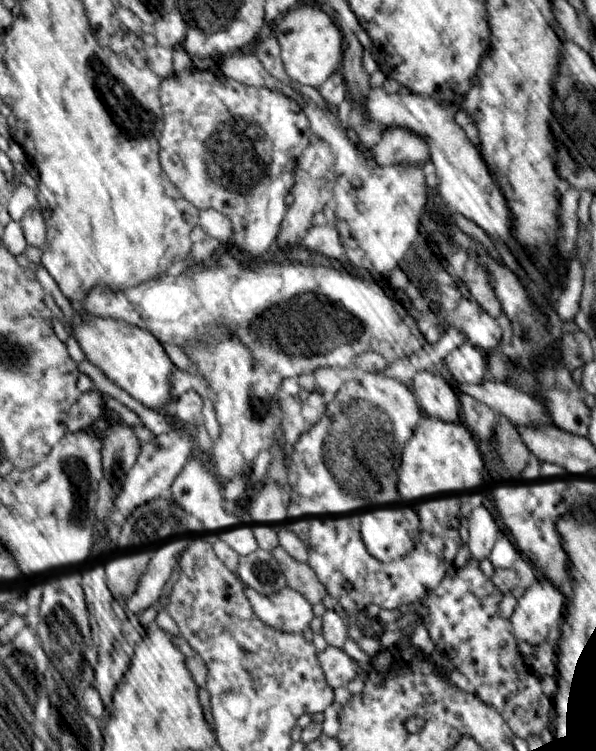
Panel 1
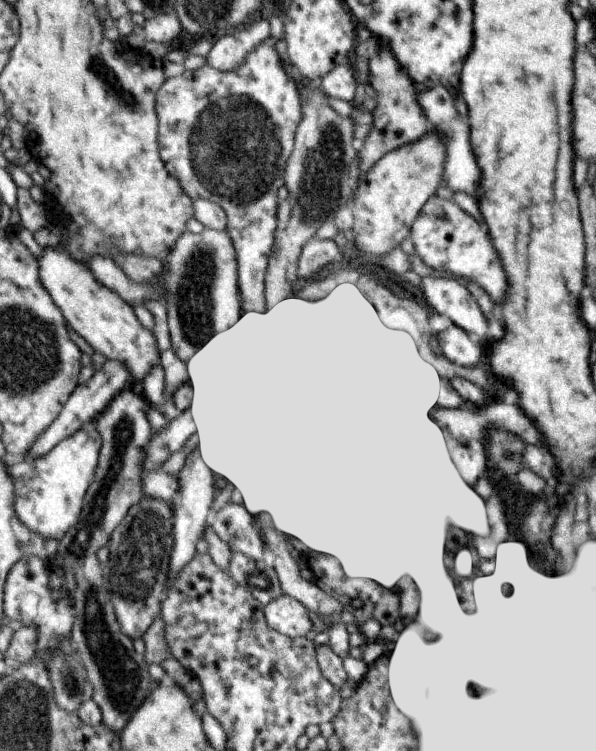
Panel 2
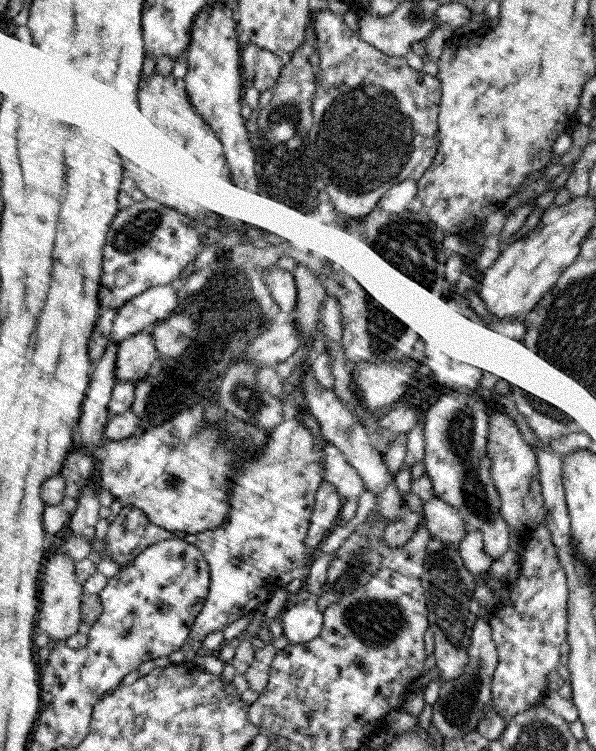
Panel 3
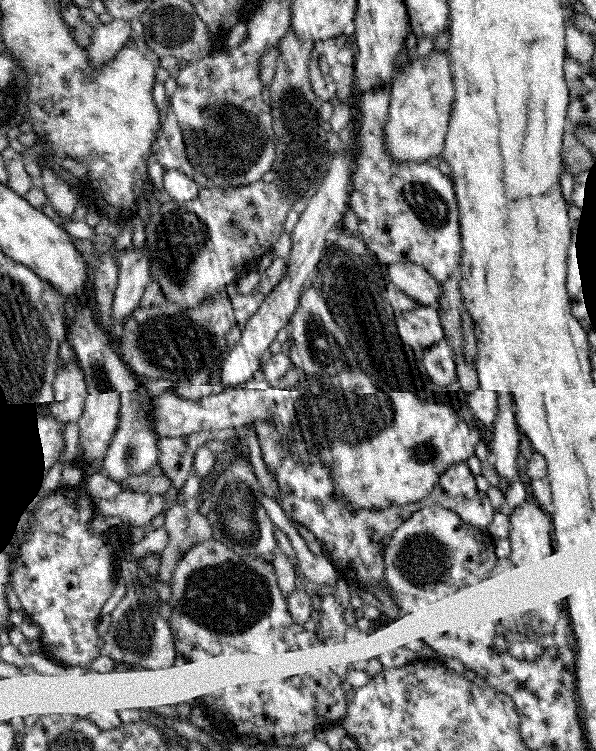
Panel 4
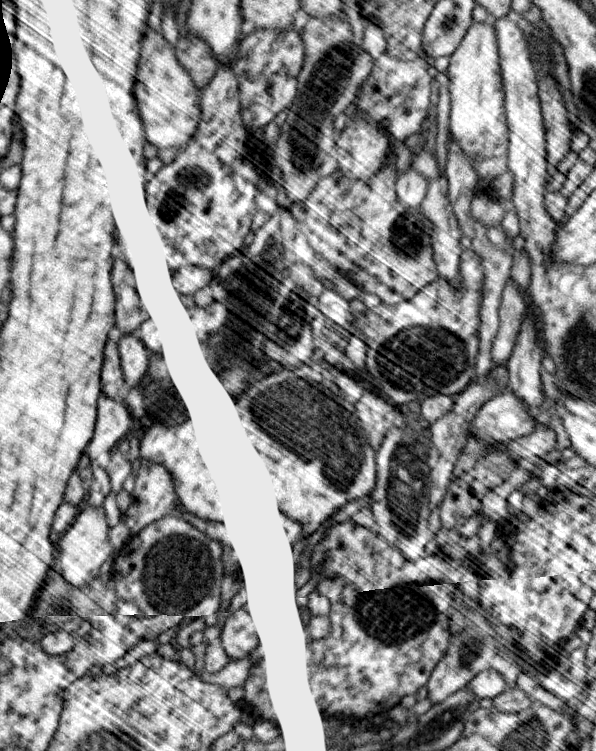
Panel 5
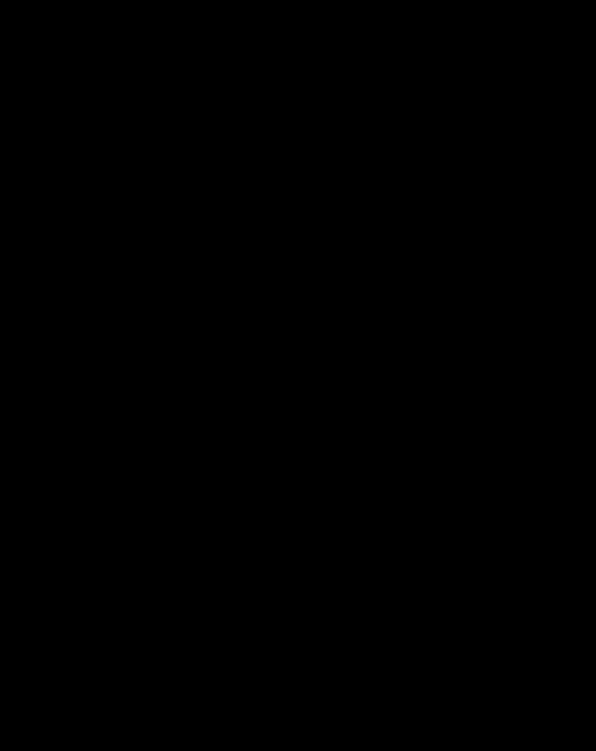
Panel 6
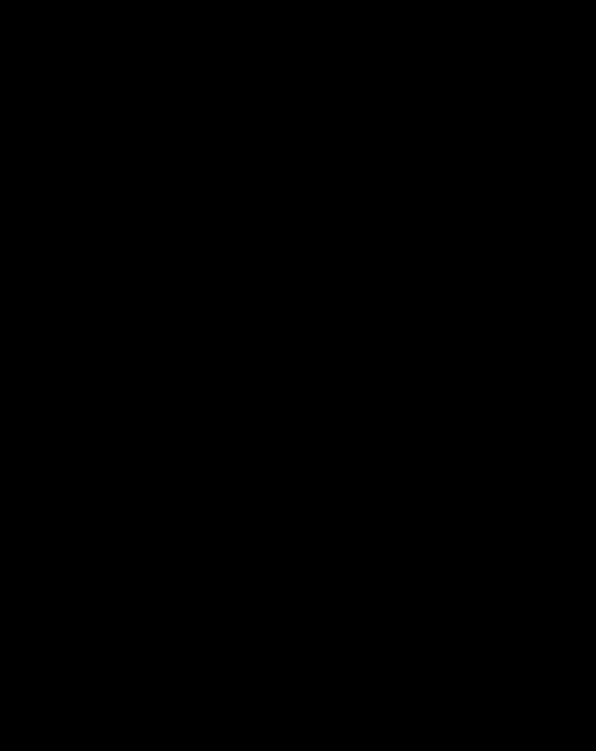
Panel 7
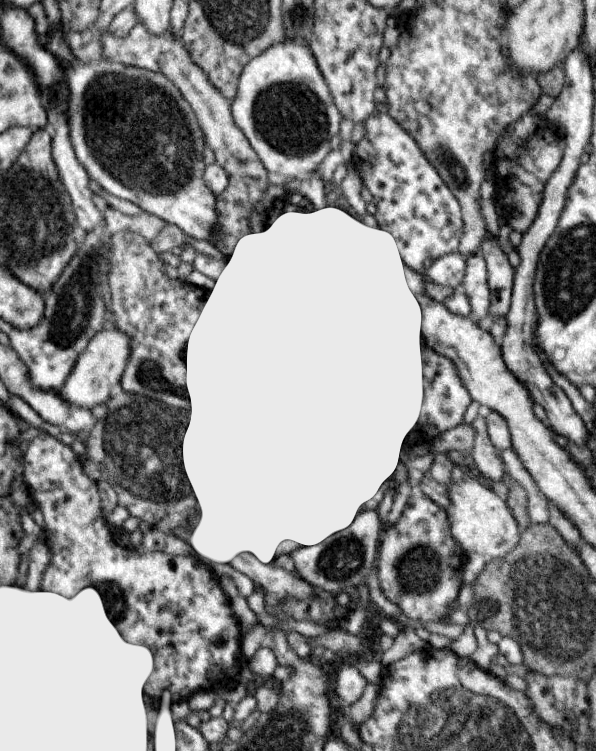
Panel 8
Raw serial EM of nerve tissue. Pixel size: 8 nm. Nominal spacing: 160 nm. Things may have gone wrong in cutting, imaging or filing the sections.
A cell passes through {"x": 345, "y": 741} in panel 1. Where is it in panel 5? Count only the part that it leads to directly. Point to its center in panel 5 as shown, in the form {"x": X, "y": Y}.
{"x": 132, "y": 746}

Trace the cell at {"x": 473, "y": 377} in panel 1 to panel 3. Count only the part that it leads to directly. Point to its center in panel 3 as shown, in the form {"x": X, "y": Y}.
{"x": 134, "y": 356}

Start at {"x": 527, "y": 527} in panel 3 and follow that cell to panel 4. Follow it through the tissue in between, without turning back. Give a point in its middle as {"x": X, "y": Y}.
{"x": 100, "y": 425}

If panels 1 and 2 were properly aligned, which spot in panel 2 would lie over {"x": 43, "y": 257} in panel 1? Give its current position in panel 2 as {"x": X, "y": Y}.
{"x": 42, "y": 247}

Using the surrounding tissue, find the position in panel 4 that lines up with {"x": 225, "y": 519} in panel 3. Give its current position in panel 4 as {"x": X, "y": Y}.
{"x": 369, "y": 490}

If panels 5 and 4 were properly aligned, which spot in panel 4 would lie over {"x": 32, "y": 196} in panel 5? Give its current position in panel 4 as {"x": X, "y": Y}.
{"x": 543, "y": 189}

